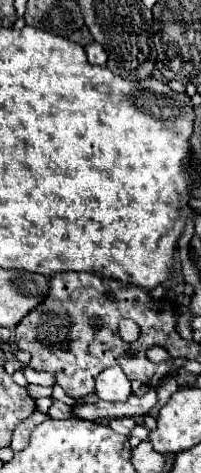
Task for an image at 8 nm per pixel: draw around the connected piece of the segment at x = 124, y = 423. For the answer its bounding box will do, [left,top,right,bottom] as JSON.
[108,417,136,435]

